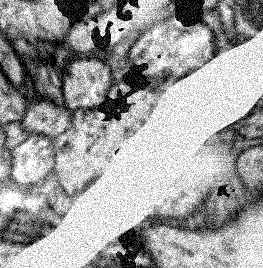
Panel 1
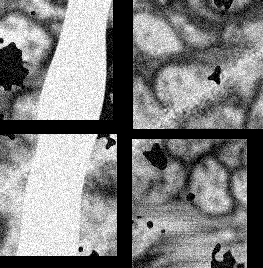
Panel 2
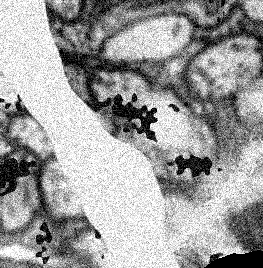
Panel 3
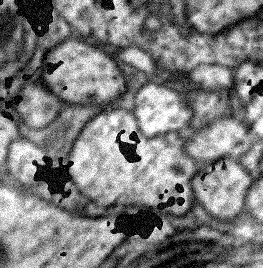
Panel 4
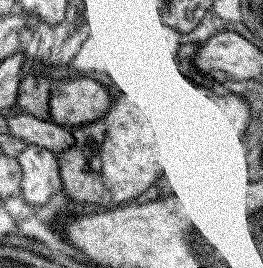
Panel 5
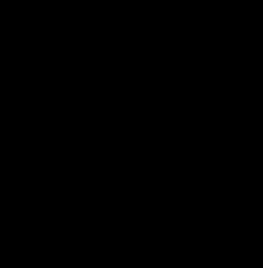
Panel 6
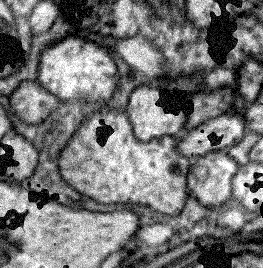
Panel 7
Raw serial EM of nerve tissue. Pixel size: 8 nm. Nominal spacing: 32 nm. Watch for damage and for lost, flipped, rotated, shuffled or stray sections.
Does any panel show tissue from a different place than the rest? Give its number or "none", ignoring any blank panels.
none

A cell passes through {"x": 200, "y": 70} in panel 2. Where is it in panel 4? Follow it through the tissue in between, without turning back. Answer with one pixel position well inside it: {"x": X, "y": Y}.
{"x": 157, "y": 110}

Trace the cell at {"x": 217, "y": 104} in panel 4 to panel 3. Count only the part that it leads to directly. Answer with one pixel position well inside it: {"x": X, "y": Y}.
{"x": 74, "y": 80}

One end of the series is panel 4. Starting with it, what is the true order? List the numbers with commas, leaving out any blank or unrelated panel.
4, 7, 1, 3, 5, 2

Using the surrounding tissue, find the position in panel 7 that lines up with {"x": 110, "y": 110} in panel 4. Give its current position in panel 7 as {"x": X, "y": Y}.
{"x": 106, "y": 113}

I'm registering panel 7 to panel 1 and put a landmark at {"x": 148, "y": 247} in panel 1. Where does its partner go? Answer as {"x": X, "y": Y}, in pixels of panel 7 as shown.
{"x": 139, "y": 229}

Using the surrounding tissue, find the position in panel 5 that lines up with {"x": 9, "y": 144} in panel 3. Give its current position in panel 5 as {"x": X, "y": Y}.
{"x": 18, "y": 144}

